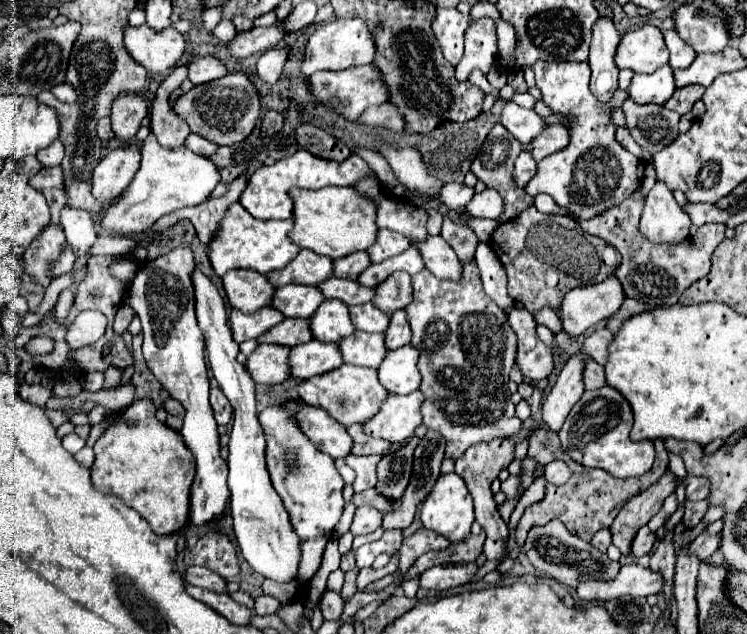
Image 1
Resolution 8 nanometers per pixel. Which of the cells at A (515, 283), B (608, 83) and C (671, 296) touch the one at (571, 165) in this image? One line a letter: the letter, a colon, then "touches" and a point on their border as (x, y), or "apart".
A: touches (573, 219)
B: touches (591, 90)
C: touches (610, 207)

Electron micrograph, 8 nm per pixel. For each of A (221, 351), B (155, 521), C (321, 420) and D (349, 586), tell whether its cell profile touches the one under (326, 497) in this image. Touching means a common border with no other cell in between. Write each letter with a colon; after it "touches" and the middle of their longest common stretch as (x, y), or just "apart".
A: touches (280, 497)
B: apart
C: touches (307, 435)
D: apart

